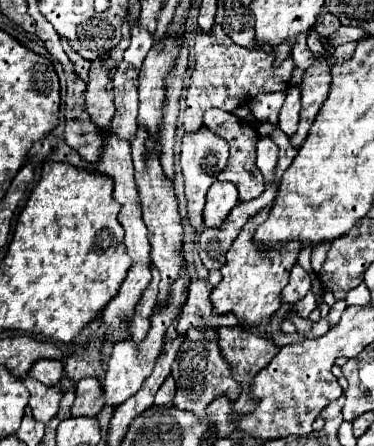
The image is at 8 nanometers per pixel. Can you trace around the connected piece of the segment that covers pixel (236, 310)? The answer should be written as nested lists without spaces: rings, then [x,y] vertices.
[[[270,205],[264,207],[260,213],[256,213],[254,217],[250,217],[250,221],[244,225],[240,235],[232,243],[230,251],[226,253],[224,267],[220,269],[224,279],[220,281],[218,287],[212,289],[212,295],[210,295],[216,315],[234,313],[240,319],[240,323],[248,327],[254,327],[260,321],[268,321],[270,315],[280,309],[282,305],[280,291],[284,289],[290,269],[298,261],[298,253],[302,249],[300,241],[290,241],[290,245],[288,243],[276,245],[272,249],[262,249],[254,243],[254,231],[260,223],[266,221],[268,213],[270,213]]]

